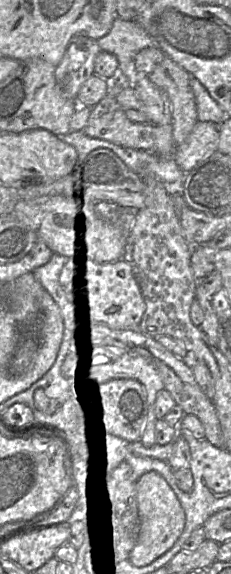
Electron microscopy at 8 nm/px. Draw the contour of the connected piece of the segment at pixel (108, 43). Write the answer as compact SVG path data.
M117 17L111 30L97 40L101 51L114 54L119 62L118 81L132 82L133 63L137 53L148 47L156 47L144 28L136 21Z

